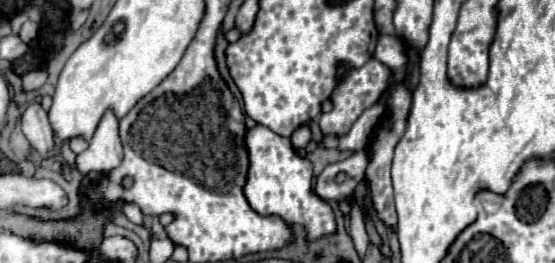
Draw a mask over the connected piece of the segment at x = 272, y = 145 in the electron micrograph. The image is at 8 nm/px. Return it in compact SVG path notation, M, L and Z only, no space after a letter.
M255 125L245 133L245 147L249 153L249 171L243 193L257 213L279 215L287 223L305 223L311 239L335 231L333 209L313 193L311 161L299 157L289 139L275 135L263 125Z

